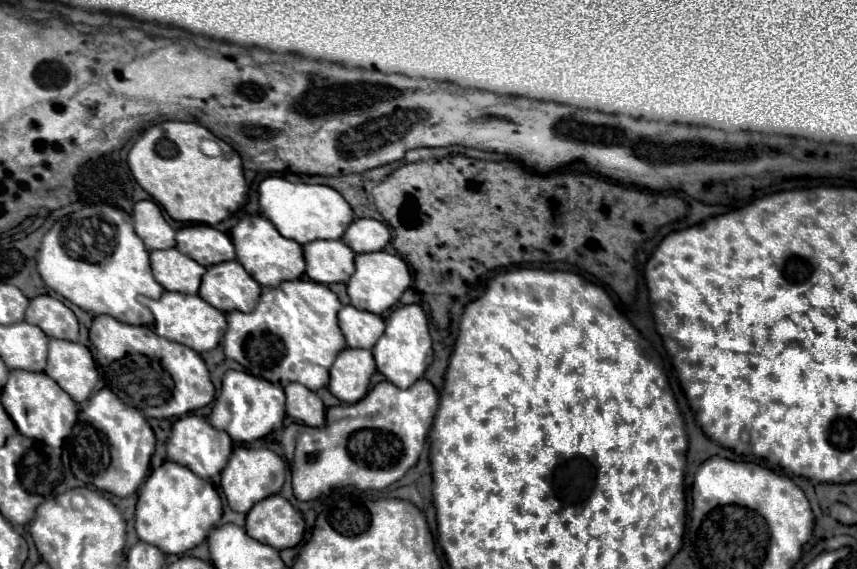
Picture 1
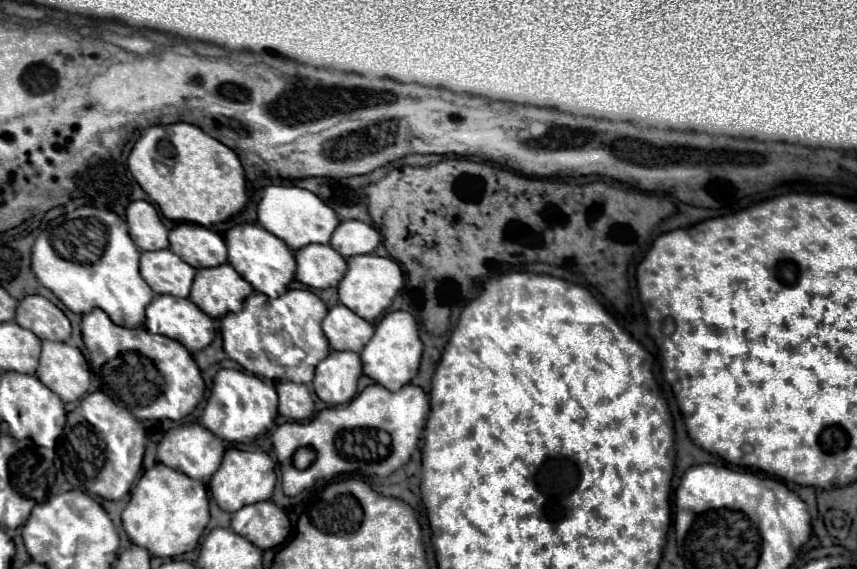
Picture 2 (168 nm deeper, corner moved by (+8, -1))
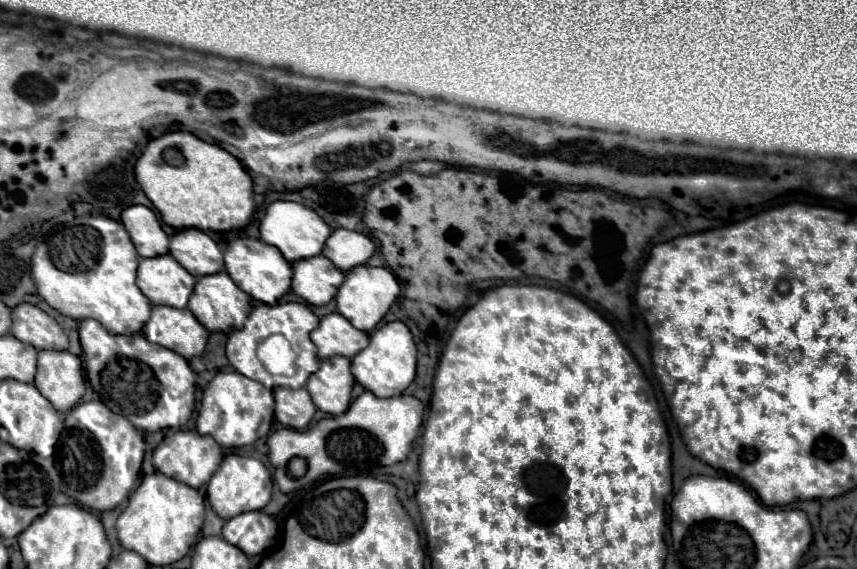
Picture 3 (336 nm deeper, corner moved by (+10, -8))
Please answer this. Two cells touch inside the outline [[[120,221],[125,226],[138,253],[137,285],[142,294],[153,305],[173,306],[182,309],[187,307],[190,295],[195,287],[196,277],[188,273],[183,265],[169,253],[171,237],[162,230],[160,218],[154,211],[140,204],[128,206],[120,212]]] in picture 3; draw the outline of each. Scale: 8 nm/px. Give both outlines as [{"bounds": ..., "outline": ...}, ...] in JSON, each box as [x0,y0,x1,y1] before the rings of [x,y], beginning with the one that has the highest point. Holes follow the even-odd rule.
[{"bounds":[119,204,171,258],"outline":[[[140,204],[128,206],[120,212],[119,219],[128,231],[140,258],[169,254],[171,237],[162,230],[162,221],[150,208]]]},{"bounds":[137,253,196,307],"outline":[[[170,253],[139,259],[137,285],[153,305],[187,307],[196,280]]]}]

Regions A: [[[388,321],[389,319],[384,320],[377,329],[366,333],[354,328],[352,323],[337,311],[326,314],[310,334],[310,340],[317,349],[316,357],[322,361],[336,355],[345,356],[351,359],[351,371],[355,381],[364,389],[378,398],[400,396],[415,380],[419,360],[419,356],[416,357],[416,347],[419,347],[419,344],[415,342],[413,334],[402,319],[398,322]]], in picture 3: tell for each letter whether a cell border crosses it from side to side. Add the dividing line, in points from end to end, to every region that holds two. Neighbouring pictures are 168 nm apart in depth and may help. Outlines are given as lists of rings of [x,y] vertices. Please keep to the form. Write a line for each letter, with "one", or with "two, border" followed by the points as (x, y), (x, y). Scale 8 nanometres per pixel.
A: two, border (369, 333), (367, 344), (350, 358)

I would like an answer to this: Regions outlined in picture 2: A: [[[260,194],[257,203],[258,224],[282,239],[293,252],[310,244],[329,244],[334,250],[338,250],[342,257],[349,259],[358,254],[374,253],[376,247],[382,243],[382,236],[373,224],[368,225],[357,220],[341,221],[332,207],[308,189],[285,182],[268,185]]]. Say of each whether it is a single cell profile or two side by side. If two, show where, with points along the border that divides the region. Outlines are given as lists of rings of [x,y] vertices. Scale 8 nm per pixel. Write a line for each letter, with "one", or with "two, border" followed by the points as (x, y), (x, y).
A: two, border (341, 221), (331, 233), (329, 244)

